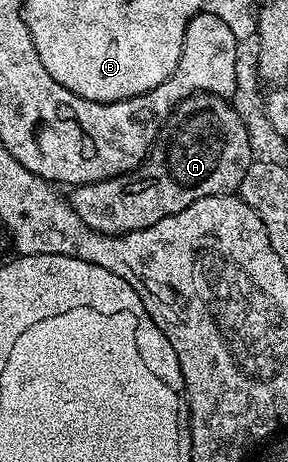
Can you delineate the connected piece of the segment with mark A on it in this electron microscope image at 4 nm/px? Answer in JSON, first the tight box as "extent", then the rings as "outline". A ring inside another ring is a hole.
{"extent":[69,92,253,236],"outline":[[[195,92],[179,101],[176,108],[172,108],[167,115],[151,151],[138,168],[126,176],[115,176],[112,180],[92,184],[76,184],[70,189],[69,203],[73,210],[77,210],[77,218],[81,218],[85,226],[106,236],[124,236],[133,230],[145,230],[145,226],[153,226],[153,222],[169,214],[177,214],[177,210],[185,210],[185,206],[189,206],[189,202],[197,202],[197,198],[238,193],[241,178],[245,178],[245,170],[249,170],[253,153],[247,124],[231,103],[230,99],[208,92]]]}

